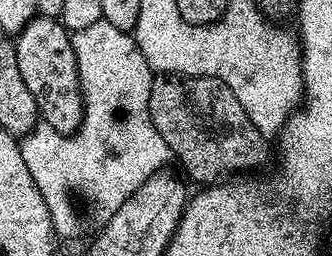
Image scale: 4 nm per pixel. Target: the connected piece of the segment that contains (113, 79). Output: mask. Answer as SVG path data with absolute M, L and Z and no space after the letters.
M103 18L90 27L76 30L72 34L71 46L78 64L79 86L83 95L82 124L77 132L68 135L59 134L41 121L20 140L25 167L45 199L51 224L60 238L73 237L79 231L79 221L69 201L72 192L92 203L98 220L104 221L111 218L121 207L121 203L125 203L138 191L139 184L149 174L164 170L172 160L171 148L158 134L149 115L149 92L155 75L135 45L134 36L126 30L114 27Z

